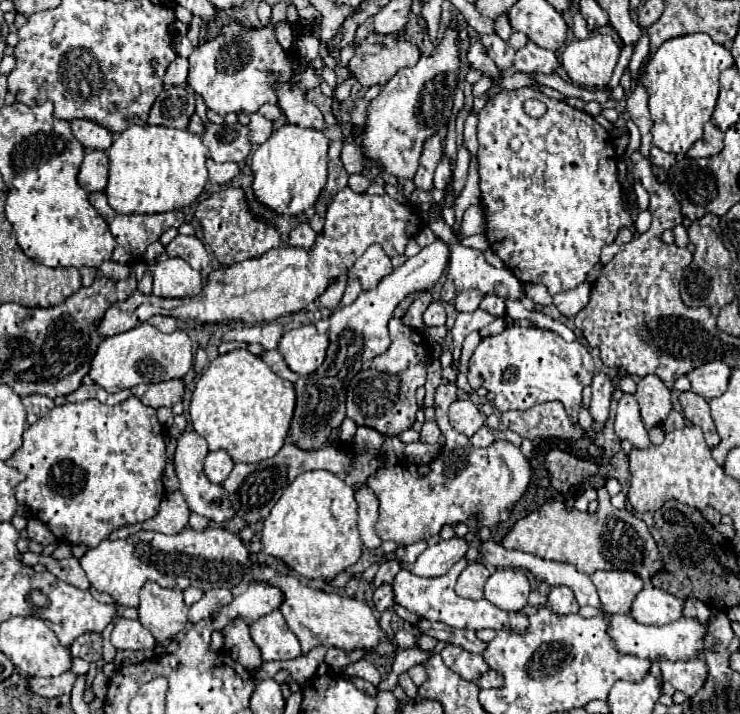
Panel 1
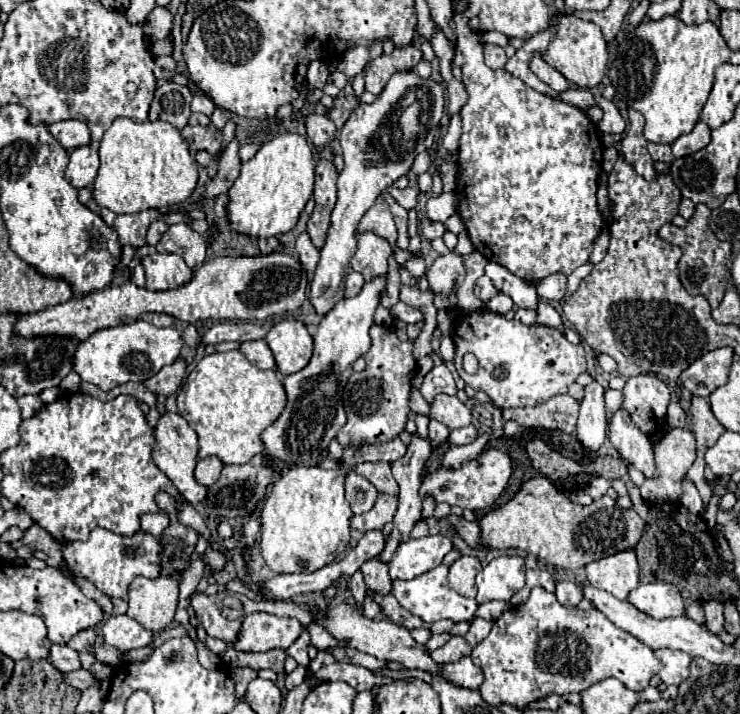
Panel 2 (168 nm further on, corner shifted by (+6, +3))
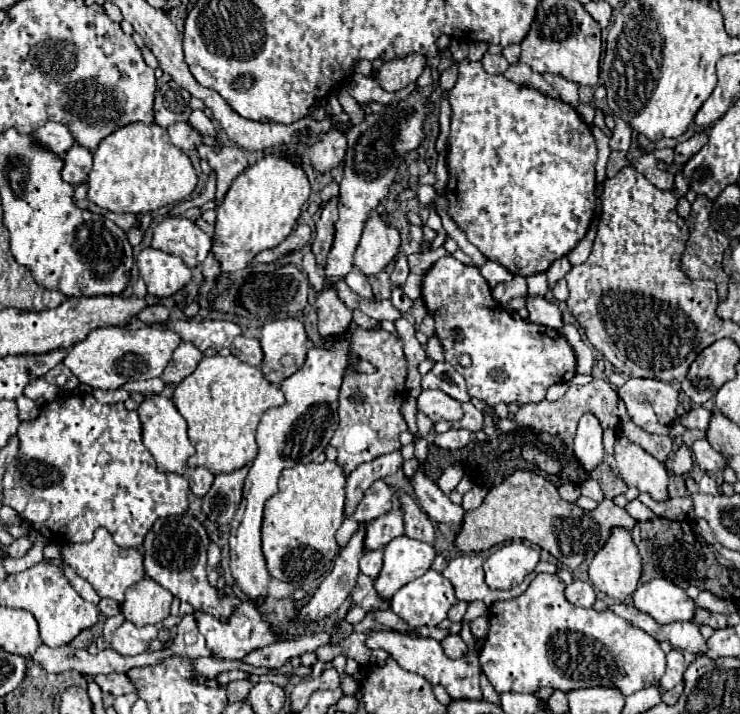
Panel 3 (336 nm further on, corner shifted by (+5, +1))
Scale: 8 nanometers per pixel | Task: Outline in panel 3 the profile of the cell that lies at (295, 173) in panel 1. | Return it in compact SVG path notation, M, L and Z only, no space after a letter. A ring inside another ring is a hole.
M267 155L255 165L247 167L229 187L223 203L217 207L217 219L215 219L215 237L213 237L213 247L211 253L219 261L221 271L239 271L245 269L253 257L265 249L277 247L297 225L299 213L303 203L309 199L309 181L301 165L289 163L287 155Z

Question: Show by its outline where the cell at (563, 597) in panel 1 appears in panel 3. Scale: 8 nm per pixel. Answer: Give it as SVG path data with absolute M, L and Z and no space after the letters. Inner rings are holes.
M575 579L571 585L567 585L565 597L567 597L567 601L571 601L577 607L593 607L593 603L597 601L597 595L595 595L595 589L591 587L591 583L585 583L579 579Z

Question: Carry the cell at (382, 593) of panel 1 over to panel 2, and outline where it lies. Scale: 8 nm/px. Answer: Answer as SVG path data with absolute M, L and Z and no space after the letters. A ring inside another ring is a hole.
M370 559L360 567L360 571L362 571L366 587L370 591L378 591L378 595L388 595L392 591L392 579L388 575L388 565L386 563Z

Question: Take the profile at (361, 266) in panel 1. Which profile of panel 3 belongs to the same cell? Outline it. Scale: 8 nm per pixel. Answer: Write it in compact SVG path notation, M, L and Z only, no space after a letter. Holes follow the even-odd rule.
M371 215L365 221L361 241L355 251L355 267L365 275L375 275L399 253L401 237L395 225L381 215Z

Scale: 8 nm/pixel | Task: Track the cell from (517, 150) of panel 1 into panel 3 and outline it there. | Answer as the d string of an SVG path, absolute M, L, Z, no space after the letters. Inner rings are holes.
M463 59L459 63L459 79L455 87L449 91L449 105L451 105L451 135L447 141L447 169L449 169L449 183L445 189L447 197L447 211L449 217L457 223L457 227L467 235L467 239L491 261L501 263L507 267L513 275L535 275L541 271L547 271L553 261L567 255L587 233L593 213L595 213L595 161L597 161L597 147L593 133L589 125L577 115L577 111L563 103L561 99L547 97L539 93L537 89L517 85L503 75L489 75L485 73L481 63L473 63L469 59Z

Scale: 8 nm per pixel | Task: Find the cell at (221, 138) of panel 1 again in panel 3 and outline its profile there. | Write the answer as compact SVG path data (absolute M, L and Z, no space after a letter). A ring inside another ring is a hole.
M175 123L167 127L169 139L175 147L187 151L187 149L197 149L201 145L201 135L189 125L189 123Z

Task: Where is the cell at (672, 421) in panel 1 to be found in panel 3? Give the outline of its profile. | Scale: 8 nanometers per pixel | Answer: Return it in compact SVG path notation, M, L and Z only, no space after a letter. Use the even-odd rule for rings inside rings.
M699 407L699 409L691 409L689 413L677 417L677 421L679 421L683 427L687 427L687 429L701 429L701 431L705 431L707 425L709 425L709 421L711 421L711 415L713 415L713 413L711 413L709 409Z

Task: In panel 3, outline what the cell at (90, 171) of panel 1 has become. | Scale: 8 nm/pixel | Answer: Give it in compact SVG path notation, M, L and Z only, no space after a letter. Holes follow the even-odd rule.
M73 145L67 153L65 153L65 159L63 159L63 181L71 183L71 185L79 185L79 183L85 183L87 181L87 175L93 167L93 155L89 149L81 147L81 145Z

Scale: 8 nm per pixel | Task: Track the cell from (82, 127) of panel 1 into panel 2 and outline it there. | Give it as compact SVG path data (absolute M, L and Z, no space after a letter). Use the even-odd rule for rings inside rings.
M68 119L68 121L58 121L50 125L50 133L60 141L60 145L66 151L72 151L76 147L82 145L90 145L90 129L84 121L76 121L76 119Z

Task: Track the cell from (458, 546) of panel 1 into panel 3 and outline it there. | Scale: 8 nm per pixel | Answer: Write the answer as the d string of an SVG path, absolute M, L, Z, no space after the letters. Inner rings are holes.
M405 535L395 537L385 545L383 567L373 585L381 599L391 599L397 589L421 577L435 559L435 549L423 541L409 539Z

